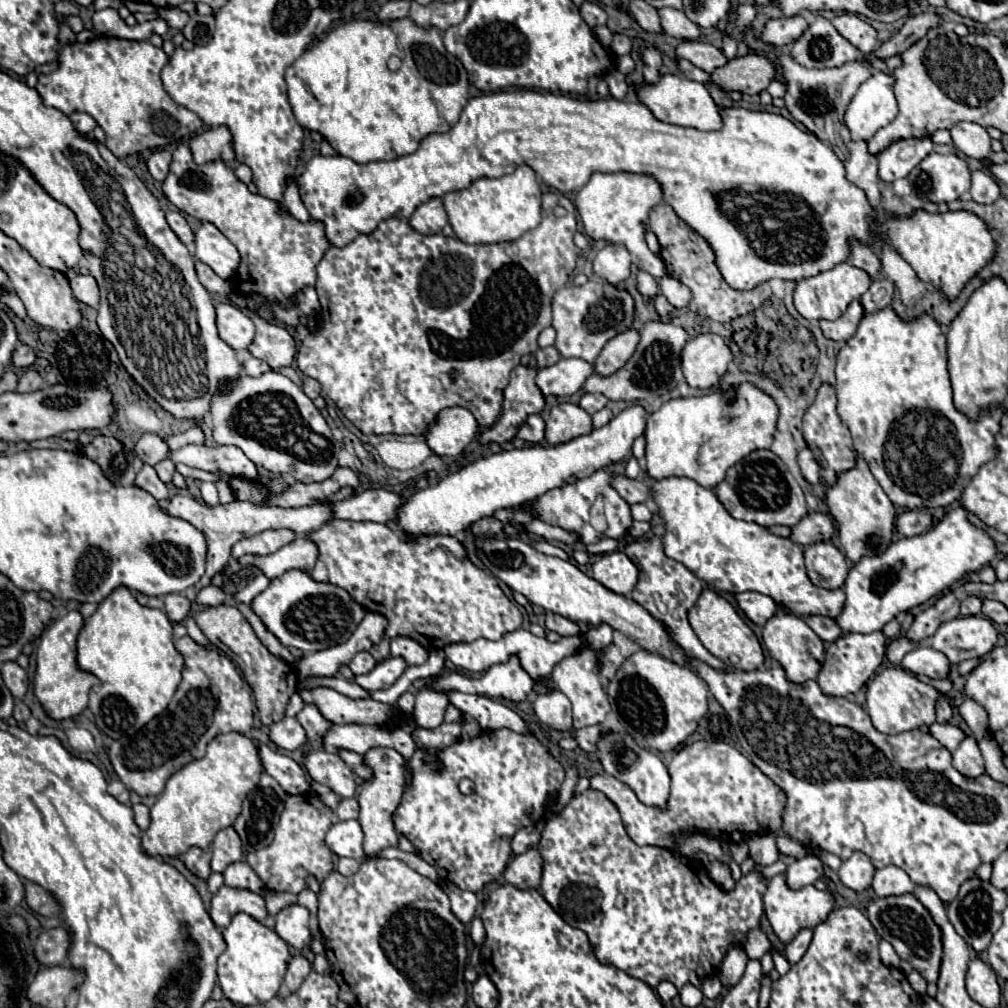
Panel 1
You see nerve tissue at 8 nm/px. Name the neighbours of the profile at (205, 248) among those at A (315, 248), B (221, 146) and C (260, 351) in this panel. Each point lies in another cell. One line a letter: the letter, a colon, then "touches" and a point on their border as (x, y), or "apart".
A: touches (224, 236)
B: apart
C: apart

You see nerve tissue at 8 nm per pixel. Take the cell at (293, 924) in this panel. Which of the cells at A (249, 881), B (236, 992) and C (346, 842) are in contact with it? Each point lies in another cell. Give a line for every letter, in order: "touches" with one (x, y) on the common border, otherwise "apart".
A: apart
B: touches (284, 940)
C: apart

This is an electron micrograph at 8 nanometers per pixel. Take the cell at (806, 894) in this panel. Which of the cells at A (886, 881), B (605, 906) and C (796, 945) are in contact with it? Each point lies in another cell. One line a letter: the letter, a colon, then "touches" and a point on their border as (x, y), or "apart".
A: apart
B: touches (762, 899)
C: touches (796, 933)

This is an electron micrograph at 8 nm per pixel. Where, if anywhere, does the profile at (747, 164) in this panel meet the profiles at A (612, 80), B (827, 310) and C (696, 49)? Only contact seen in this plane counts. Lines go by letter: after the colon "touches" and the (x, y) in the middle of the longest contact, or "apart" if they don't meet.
A: touches (617, 98)
B: touches (822, 271)
C: apart

